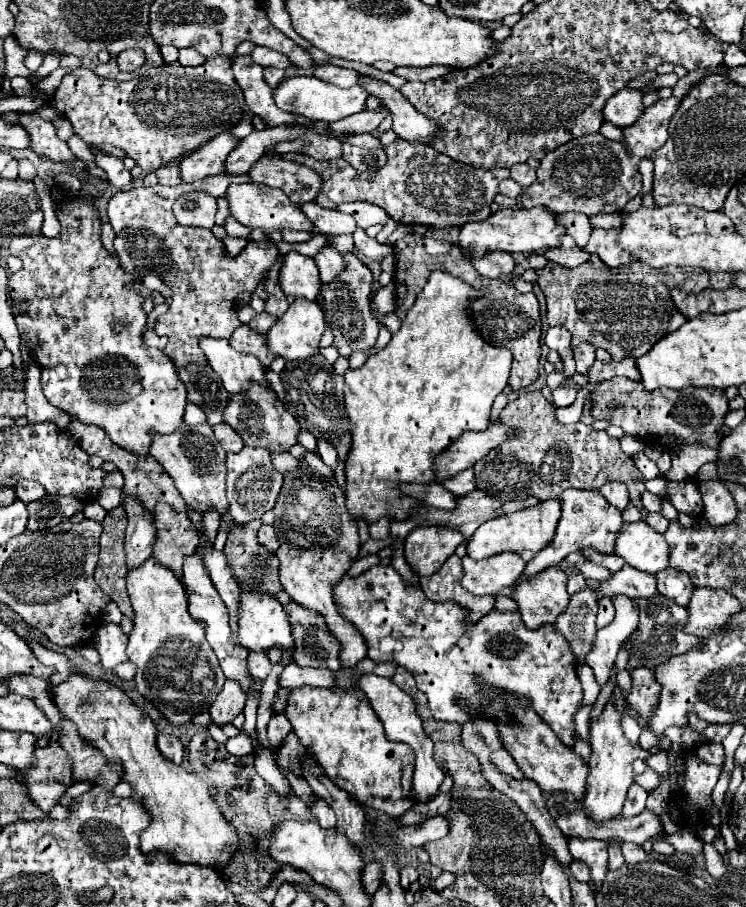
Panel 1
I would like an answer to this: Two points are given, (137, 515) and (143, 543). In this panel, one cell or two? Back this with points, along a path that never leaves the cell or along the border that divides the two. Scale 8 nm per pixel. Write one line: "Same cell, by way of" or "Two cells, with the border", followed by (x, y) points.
Same cell, by way of (141, 529)

